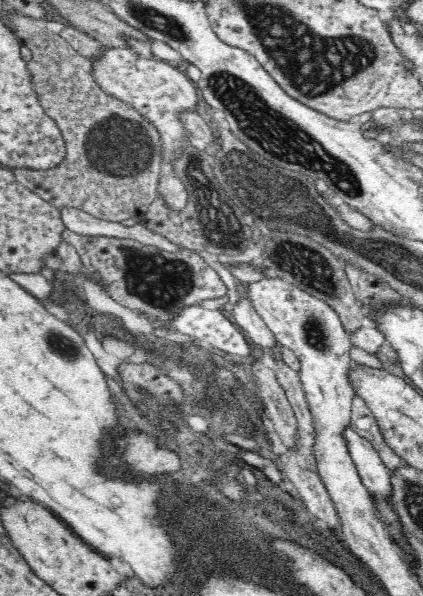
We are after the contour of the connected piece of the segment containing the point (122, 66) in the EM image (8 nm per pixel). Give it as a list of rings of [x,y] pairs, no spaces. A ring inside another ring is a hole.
[[[126,47],[109,48],[103,54],[102,60],[93,62],[93,64],[94,71],[97,72],[98,83],[102,84],[102,89],[116,98],[121,98],[124,102],[129,102],[136,110],[140,110],[160,131],[161,142],[165,144],[165,147],[159,194],[163,196],[169,208],[182,210],[186,204],[188,193],[186,193],[184,183],[176,175],[169,173],[168,168],[174,150],[178,151],[185,144],[185,141],[189,142],[188,136],[190,135],[185,132],[178,114],[185,109],[195,111],[198,97],[194,84],[188,76],[184,76],[182,72],[171,67],[168,63],[141,60]]]

